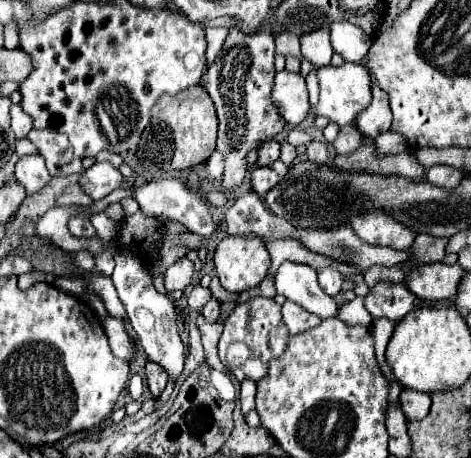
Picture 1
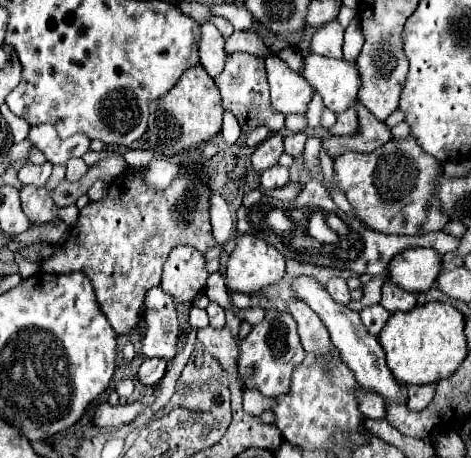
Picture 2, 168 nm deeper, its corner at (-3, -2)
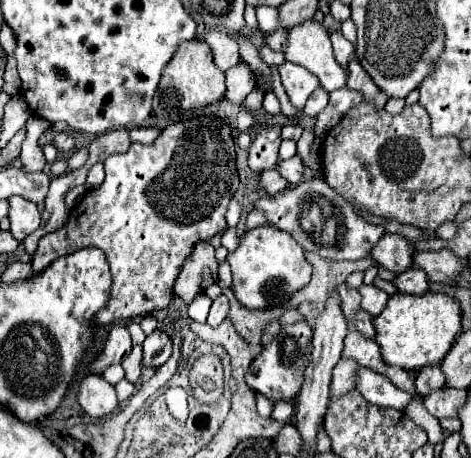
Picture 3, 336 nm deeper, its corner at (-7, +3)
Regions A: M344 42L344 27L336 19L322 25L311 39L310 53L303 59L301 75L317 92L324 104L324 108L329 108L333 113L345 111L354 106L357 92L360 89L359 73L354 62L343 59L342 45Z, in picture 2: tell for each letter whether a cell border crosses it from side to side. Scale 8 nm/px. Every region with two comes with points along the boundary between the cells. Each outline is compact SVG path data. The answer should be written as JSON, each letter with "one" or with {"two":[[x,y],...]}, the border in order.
{"A":{"two":[[311,52],[327,56],[342,59]]}}

